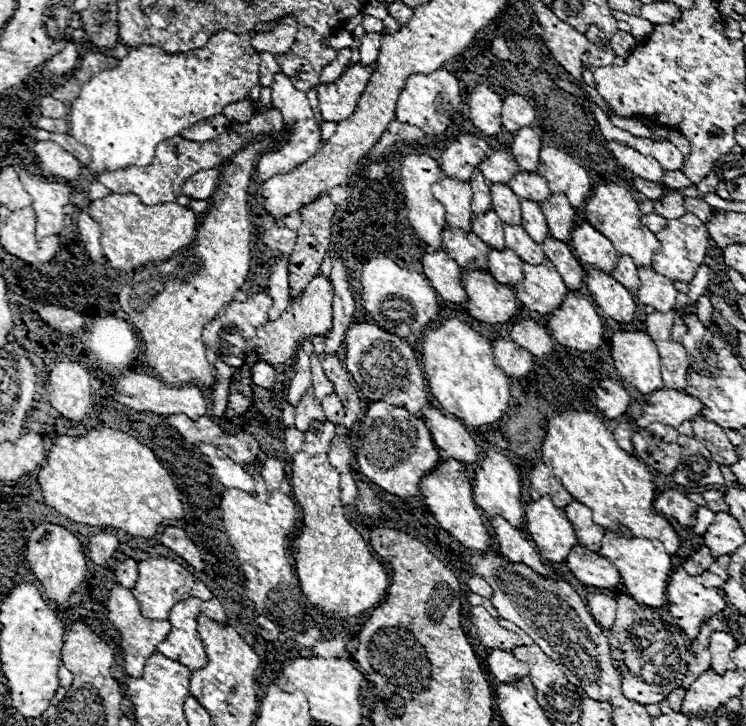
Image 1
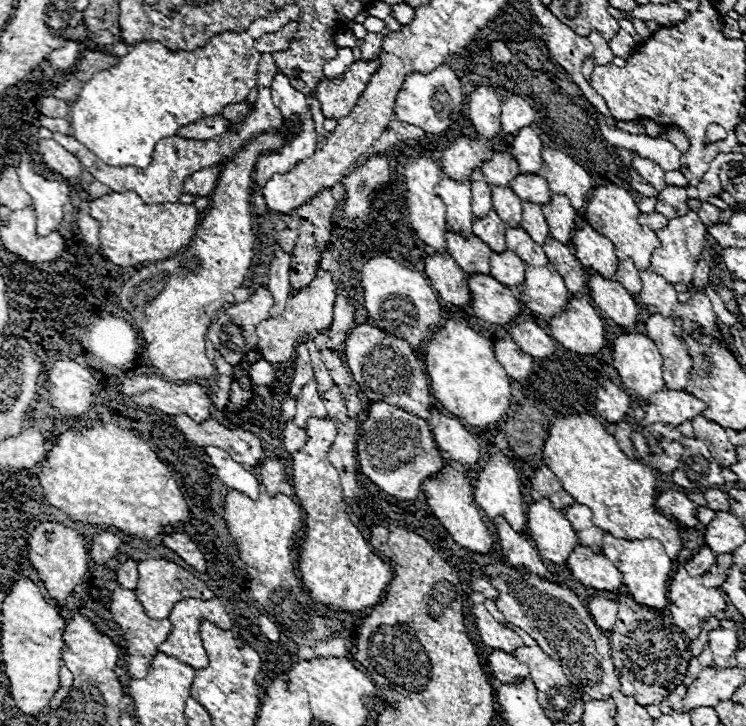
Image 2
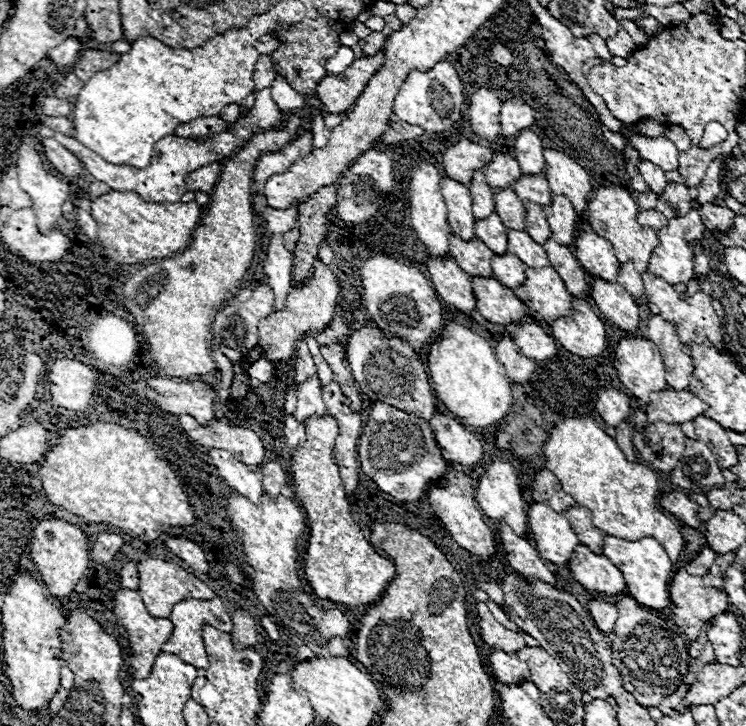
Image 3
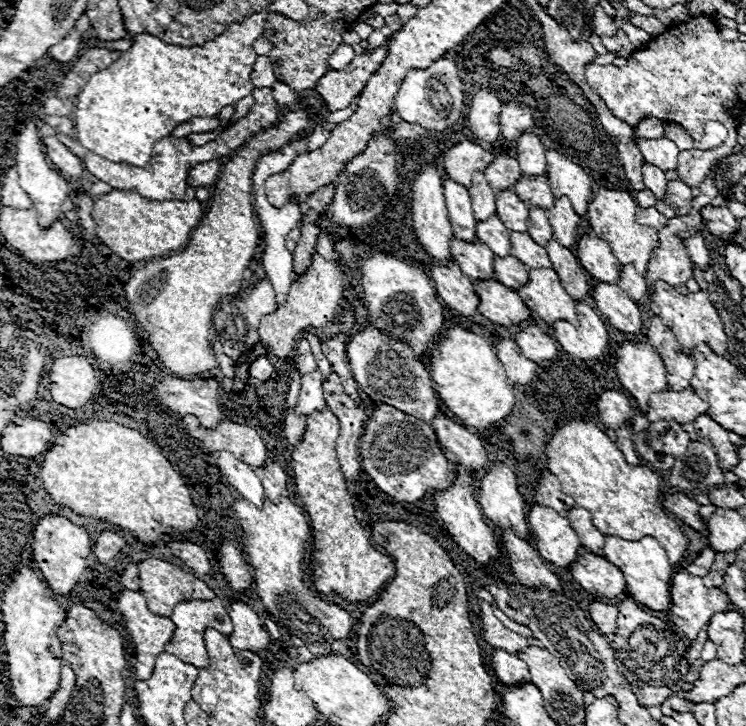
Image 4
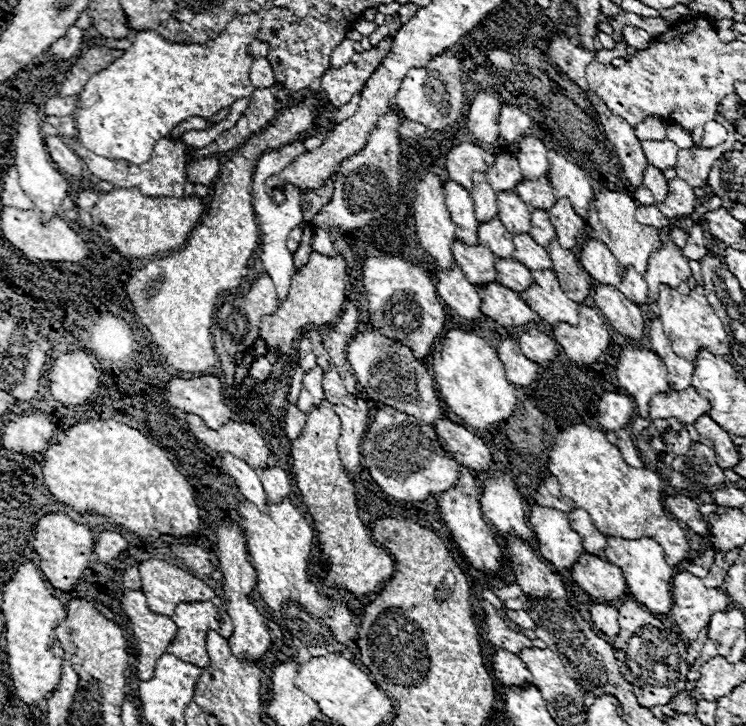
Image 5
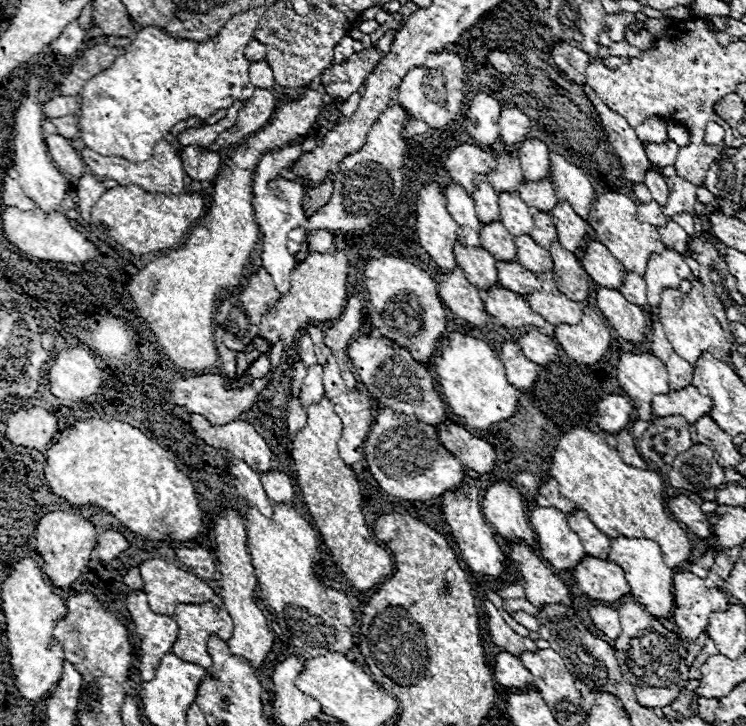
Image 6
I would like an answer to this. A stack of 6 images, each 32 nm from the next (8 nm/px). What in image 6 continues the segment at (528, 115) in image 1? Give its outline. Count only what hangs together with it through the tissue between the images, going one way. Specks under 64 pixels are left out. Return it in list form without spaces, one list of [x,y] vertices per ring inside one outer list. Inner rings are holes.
[[[504,106],[502,116],[498,120],[498,130],[500,130],[502,142],[520,144],[530,130],[530,118],[524,112],[520,112],[518,108]]]

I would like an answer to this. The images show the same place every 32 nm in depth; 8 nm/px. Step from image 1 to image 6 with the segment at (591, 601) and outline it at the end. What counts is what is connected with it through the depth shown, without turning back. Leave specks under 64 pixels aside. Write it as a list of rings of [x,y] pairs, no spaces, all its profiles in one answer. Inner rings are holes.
[[[592,606],[590,608],[590,616],[594,626],[606,634],[610,640],[616,640],[620,636],[620,620],[618,620],[618,610],[610,608],[610,606]]]

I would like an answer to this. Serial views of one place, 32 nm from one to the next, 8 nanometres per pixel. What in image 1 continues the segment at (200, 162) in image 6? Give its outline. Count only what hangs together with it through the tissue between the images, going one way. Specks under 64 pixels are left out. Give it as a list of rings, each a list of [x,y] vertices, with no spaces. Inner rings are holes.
[[[202,170],[202,172],[196,172],[194,176],[190,176],[184,186],[182,186],[182,196],[188,196],[192,200],[210,200],[216,186],[218,186],[218,180],[220,178],[220,172],[218,170]]]

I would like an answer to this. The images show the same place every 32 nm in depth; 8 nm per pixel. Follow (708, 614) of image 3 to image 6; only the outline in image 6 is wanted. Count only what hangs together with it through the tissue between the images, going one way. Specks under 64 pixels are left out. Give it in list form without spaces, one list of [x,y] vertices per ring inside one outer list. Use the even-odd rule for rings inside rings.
[[[684,570],[674,576],[674,610],[672,620],[680,628],[680,634],[688,640],[696,640],[708,626],[712,612],[724,612],[730,606],[730,598],[720,588],[706,588],[704,580]]]

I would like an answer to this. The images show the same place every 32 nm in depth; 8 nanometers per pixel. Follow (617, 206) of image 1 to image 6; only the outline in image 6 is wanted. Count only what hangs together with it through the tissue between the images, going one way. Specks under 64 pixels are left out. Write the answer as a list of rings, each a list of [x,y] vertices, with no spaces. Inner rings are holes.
[[[604,192],[598,194],[596,200],[590,206],[590,218],[588,224],[594,228],[596,238],[606,244],[606,248],[610,248],[610,252],[614,254],[616,260],[620,260],[620,264],[626,270],[634,270],[640,276],[644,276],[646,272],[646,264],[652,252],[662,252],[662,240],[658,230],[652,224],[642,224],[634,218],[636,214],[636,202],[632,198],[628,198],[626,194],[620,192]]]

